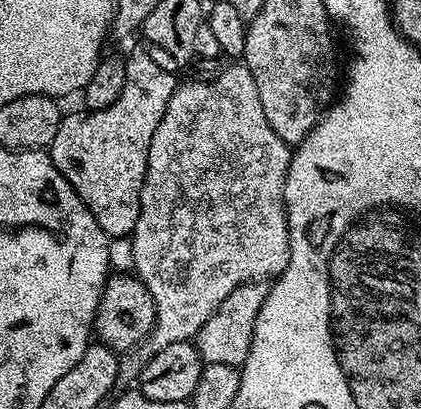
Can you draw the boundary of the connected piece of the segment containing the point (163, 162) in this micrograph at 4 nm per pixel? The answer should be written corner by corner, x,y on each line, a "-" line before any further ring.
227,64
216,78
207,78
204,82
183,82
176,85
173,96
169,100
169,108
165,108
165,116
161,116
161,124
157,124
157,132
153,132
153,140
149,140
149,160
145,180
141,188
141,208
137,216
135,229
129,237
132,242
134,273
149,288
149,296
153,296
155,305
155,326
151,335
140,342
134,350
124,353
119,359
119,382
134,383
143,371
144,362
148,362
161,348
169,348
169,344
189,342
199,333
201,324
221,308
225,296
246,282
274,280
289,264
289,228
287,227
287,205
283,199
285,192
285,176
289,172
289,164
293,153
292,147
273,128
269,128
269,120
265,120
265,111
261,108
261,96
257,96
257,84
253,80
253,72
245,64

